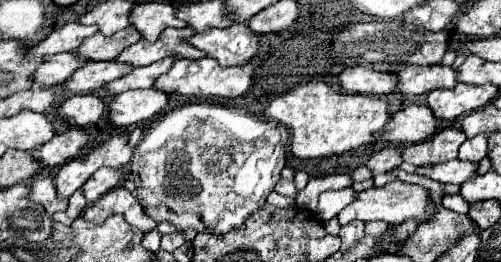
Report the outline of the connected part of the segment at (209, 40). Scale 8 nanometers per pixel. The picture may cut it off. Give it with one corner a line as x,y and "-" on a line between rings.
231,25
207,33
195,33
191,45
205,51
207,57
219,61
221,67
233,67
247,63
257,51
257,35
247,25

